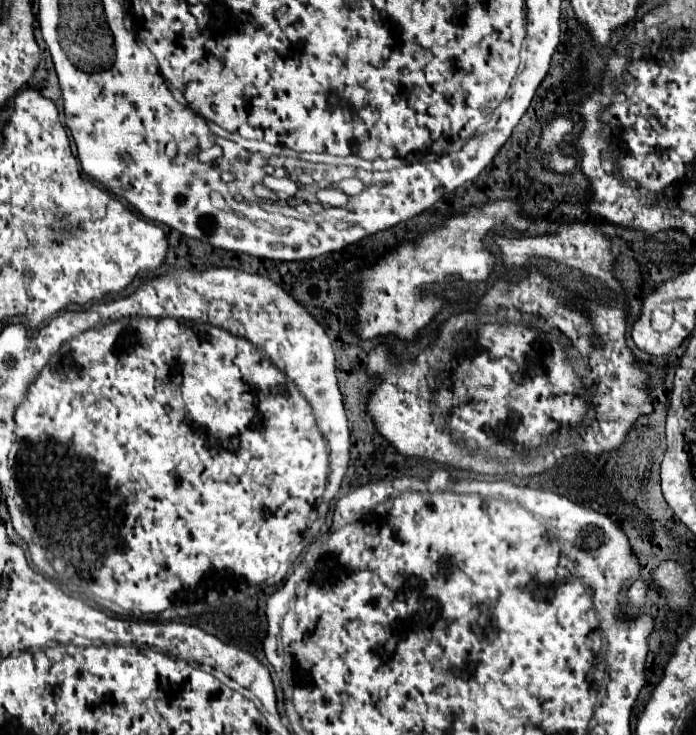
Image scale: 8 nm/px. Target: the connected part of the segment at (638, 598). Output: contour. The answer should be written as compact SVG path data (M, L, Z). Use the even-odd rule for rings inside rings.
M634 581L632 587L628 589L628 599L634 605L644 605L644 595L646 595L648 589L650 589L650 585L646 585L644 581Z

